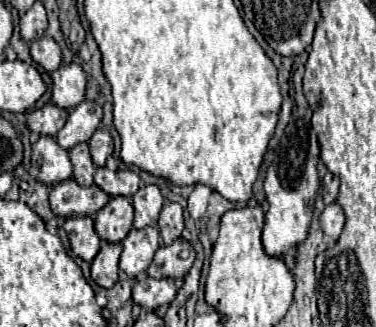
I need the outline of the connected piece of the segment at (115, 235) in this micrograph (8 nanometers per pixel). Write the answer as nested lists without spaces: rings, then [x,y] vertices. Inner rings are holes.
[[[112,197],[94,217],[94,229],[106,243],[122,243],[132,229],[134,207],[128,197]]]

